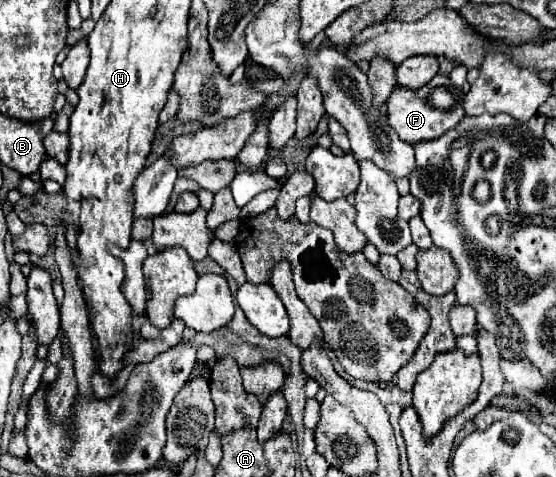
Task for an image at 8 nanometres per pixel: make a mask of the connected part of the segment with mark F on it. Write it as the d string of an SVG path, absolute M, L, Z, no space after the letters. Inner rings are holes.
M437 74L429 84L425 84L419 90L407 90L407 88L395 88L387 100L387 114L389 114L389 124L395 128L395 132L399 134L401 140L409 142L409 144L417 144L417 142L427 142L427 140L435 140L439 136L443 136L447 130L455 128L455 124L459 124L465 118L463 112L463 90L455 88L455 84L451 84L451 80L447 76ZM435 88L447 88L453 94L453 106L447 110L439 110L433 108L429 104L431 92Z

